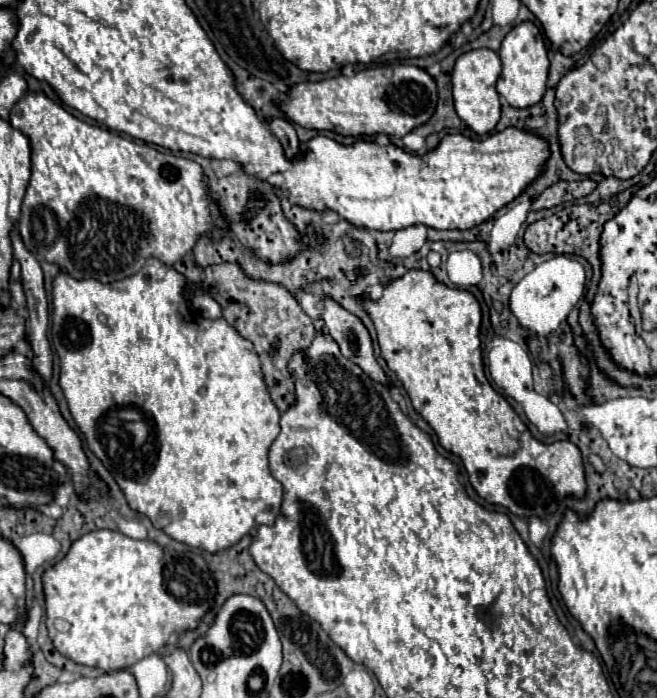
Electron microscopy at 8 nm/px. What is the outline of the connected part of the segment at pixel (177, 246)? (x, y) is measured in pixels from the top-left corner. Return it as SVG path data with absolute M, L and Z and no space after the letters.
M28 92L24 98L20 98L12 112L10 112L10 124L16 126L18 130L22 130L26 136L30 136L32 142L32 176L22 200L22 216L18 220L18 232L26 244L26 248L30 248L30 252L34 252L34 256L40 256L42 260L48 260L52 264L58 264L60 268L66 268L66 272L70 272L72 276L82 278L96 278L102 282L114 282L114 280L122 280L126 276L132 276L134 272L138 272L138 268L152 256L156 256L158 260L162 260L164 264L174 264L180 258L184 258L184 254L188 254L198 236L200 234L208 234L214 228L214 218L210 214L208 202L204 200L204 194L208 194L208 182L202 174L202 168L188 158L180 158L174 156L170 152L158 152L156 148L150 148L146 143L135 142L128 137L98 126L90 126L78 118L74 118L72 114L68 114L60 104L56 104L52 98L48 98L44 92Z

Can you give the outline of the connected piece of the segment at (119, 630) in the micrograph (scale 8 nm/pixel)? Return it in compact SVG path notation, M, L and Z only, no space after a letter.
M94 530L88 532L84 536L80 536L78 540L72 542L70 550L66 552L66 556L52 564L44 574L42 574L42 584L44 584L44 598L46 598L46 626L48 626L48 634L52 638L54 648L74 660L76 664L84 664L84 666L96 666L102 668L104 672L114 672L114 670L126 670L130 668L130 664L142 660L142 656L148 656L152 652L160 652L162 646L166 646L168 638L172 632L182 634L184 630L192 630L198 626L200 618L208 612L208 608L214 604L214 596L216 596L216 582L204 562L204 558L196 552L164 552L162 546L158 546L152 540L134 540L130 536L124 536L118 530Z

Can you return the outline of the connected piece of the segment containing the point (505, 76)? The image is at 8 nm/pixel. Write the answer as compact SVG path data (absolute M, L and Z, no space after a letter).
M522 22L514 26L502 40L500 52L502 74L498 78L498 94L514 108L528 108L542 100L548 80L548 54L540 28L534 22Z

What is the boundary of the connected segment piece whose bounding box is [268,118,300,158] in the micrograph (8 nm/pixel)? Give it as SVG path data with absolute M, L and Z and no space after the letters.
M270 118L268 120L268 126L270 126L270 132L282 142L284 146L284 152L288 158L296 156L300 150L298 150L298 136L296 136L296 130L294 126L286 120L286 118Z

